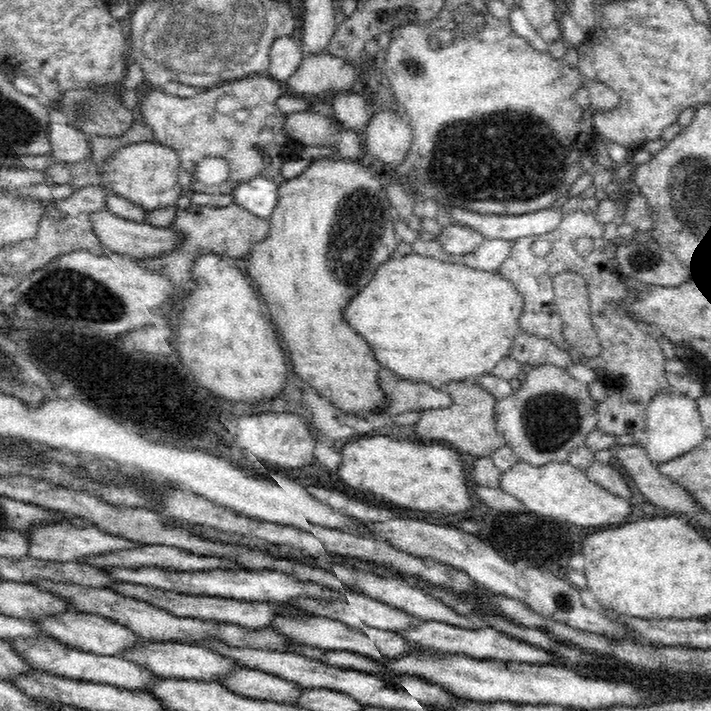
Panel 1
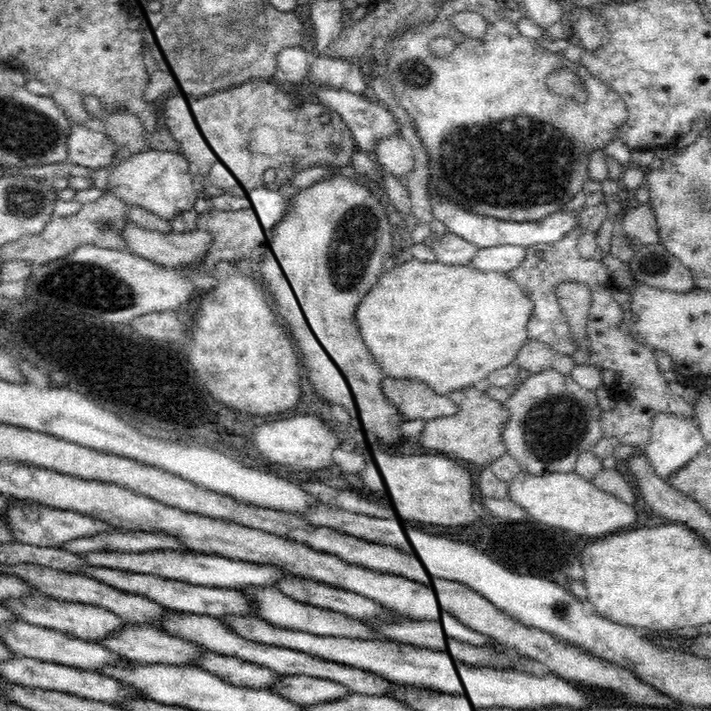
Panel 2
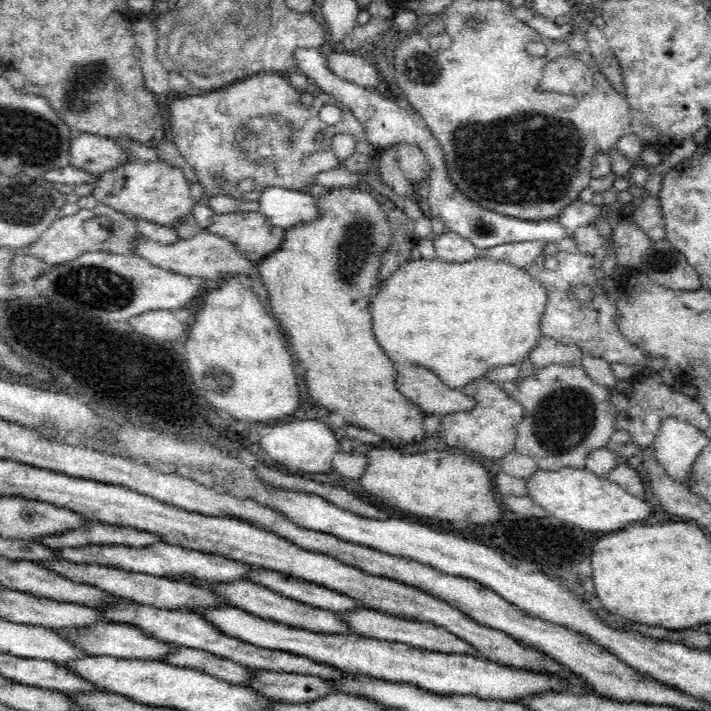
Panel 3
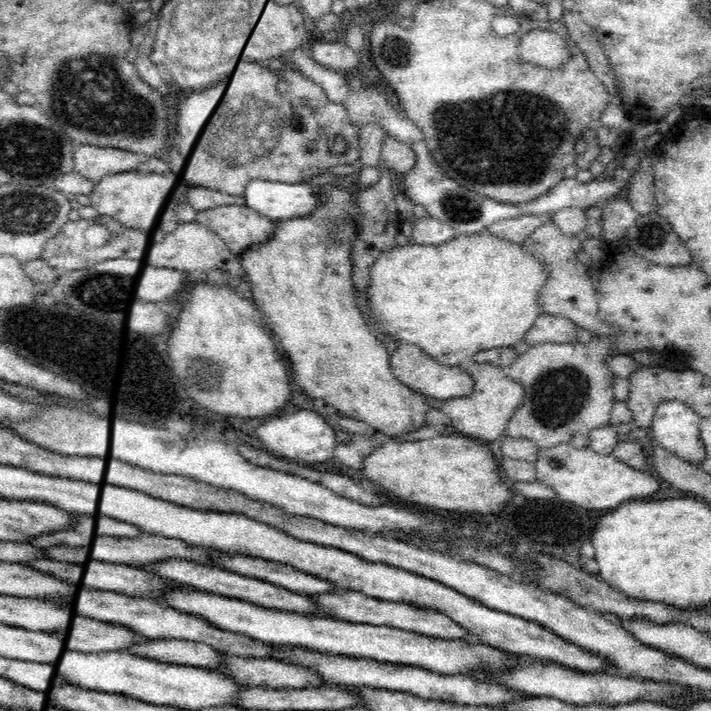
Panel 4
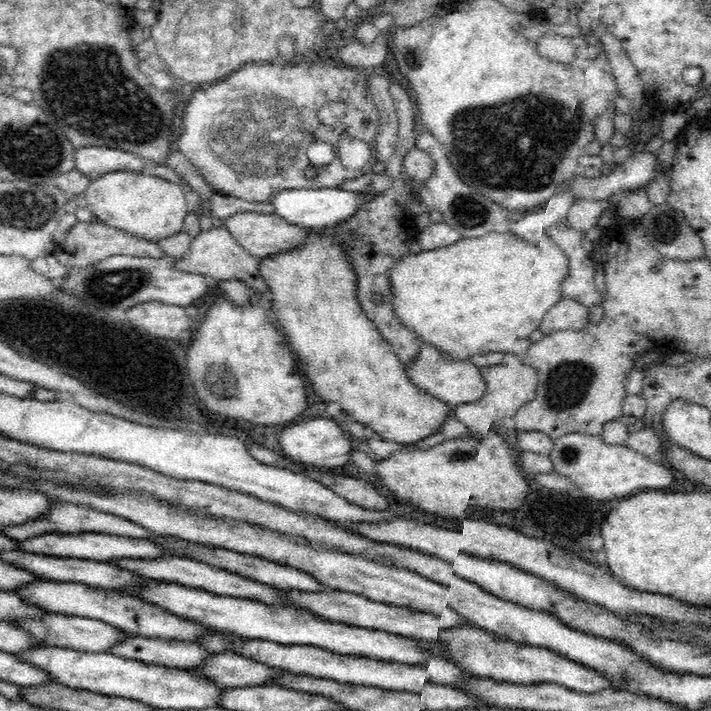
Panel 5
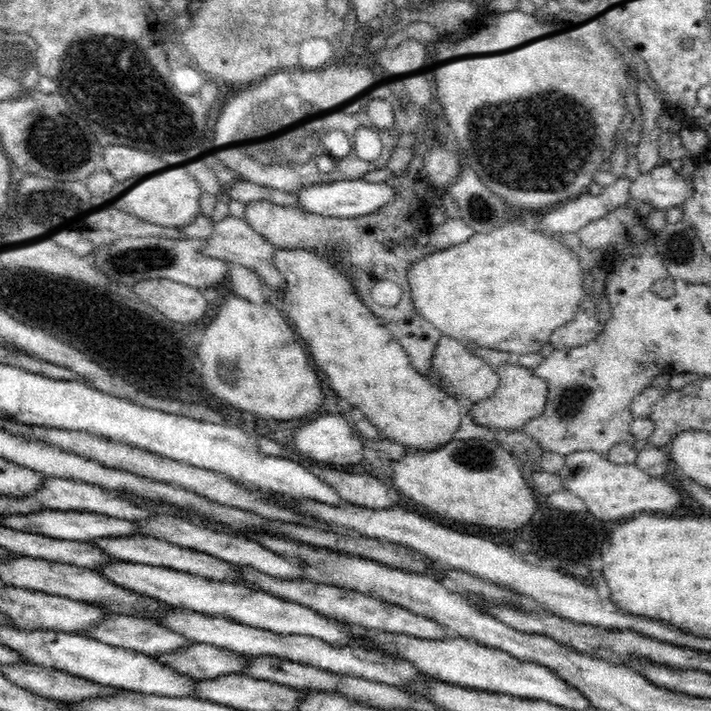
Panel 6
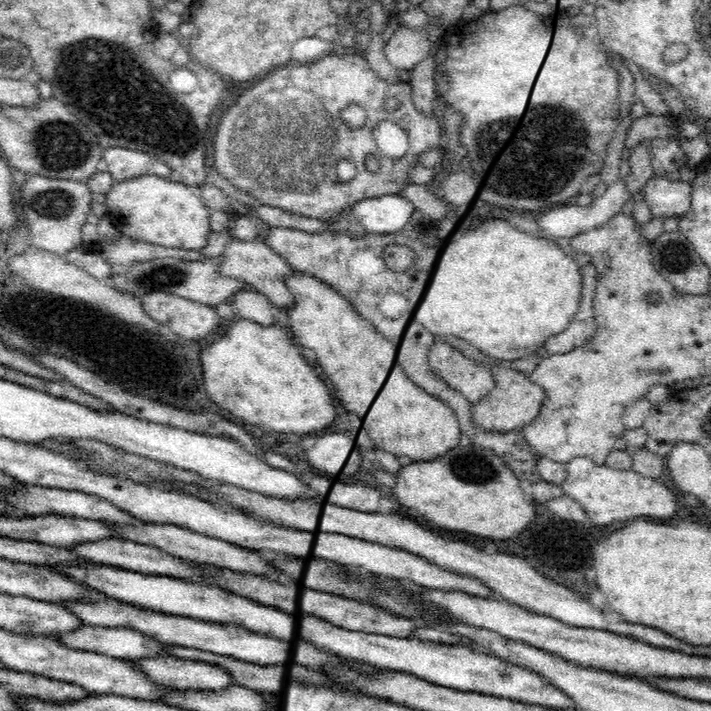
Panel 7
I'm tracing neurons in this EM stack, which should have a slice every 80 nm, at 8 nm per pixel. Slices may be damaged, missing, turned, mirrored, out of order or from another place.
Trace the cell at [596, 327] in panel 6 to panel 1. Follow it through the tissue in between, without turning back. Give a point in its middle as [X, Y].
[527, 349]

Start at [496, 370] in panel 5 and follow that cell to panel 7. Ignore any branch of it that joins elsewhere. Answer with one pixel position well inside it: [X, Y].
[516, 402]

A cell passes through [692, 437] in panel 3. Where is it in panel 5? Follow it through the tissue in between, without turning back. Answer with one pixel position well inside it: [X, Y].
[689, 426]

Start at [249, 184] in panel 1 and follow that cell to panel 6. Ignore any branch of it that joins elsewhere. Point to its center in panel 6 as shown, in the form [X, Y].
[344, 198]

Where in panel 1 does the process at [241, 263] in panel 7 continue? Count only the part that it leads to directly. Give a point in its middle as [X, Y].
[120, 236]

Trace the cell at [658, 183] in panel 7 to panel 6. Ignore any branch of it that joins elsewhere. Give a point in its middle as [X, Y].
[664, 187]

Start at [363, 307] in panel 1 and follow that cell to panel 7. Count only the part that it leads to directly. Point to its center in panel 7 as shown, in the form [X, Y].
[504, 292]

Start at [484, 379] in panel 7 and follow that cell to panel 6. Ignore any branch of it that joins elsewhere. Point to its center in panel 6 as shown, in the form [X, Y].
[455, 369]

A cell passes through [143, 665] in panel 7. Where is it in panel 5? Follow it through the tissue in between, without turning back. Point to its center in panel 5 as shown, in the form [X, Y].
[230, 669]

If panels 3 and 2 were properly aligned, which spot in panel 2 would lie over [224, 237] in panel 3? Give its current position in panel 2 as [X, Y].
[231, 234]

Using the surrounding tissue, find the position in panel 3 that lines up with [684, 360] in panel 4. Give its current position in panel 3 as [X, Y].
[692, 385]

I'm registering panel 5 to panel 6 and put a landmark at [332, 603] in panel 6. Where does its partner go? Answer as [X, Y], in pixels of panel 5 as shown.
[333, 606]

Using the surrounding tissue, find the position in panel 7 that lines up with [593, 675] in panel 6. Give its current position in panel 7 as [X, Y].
[585, 681]

